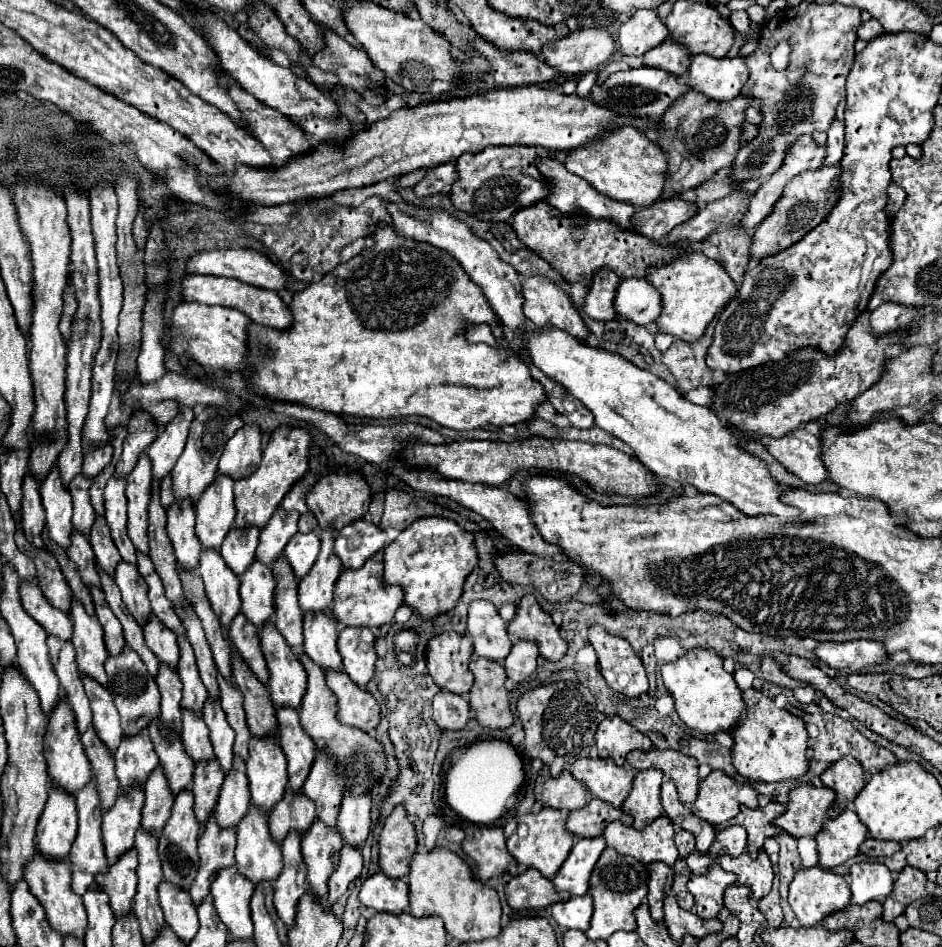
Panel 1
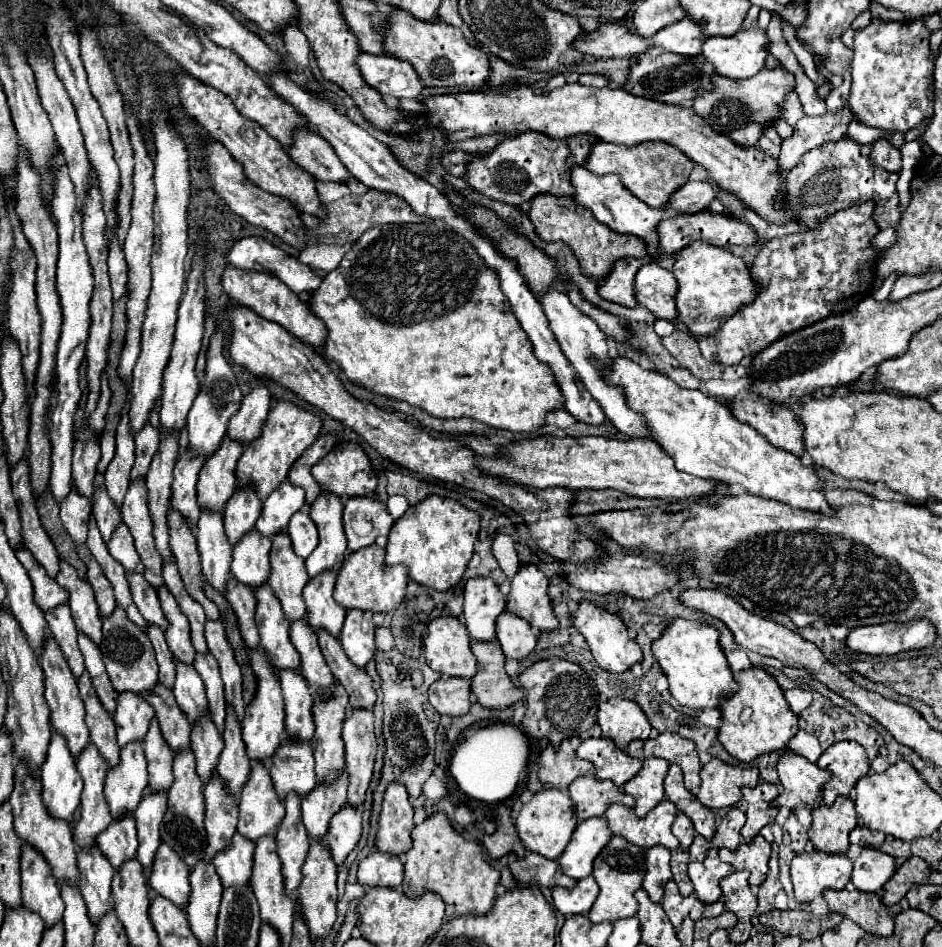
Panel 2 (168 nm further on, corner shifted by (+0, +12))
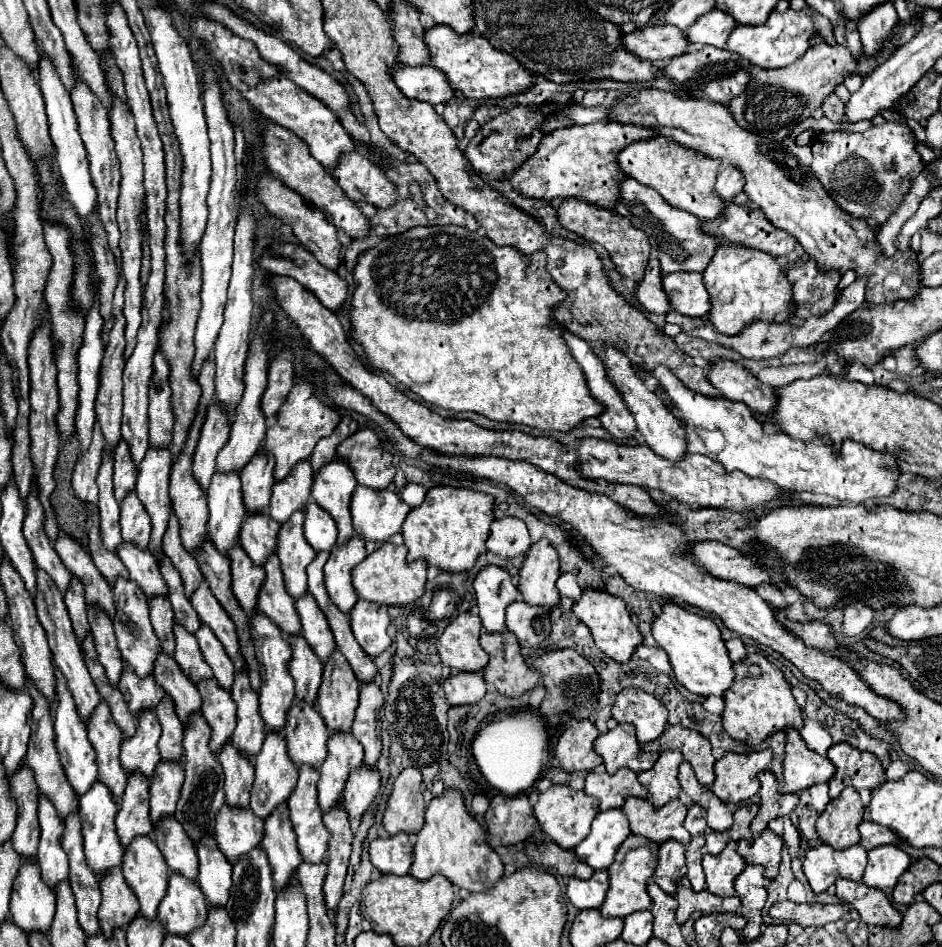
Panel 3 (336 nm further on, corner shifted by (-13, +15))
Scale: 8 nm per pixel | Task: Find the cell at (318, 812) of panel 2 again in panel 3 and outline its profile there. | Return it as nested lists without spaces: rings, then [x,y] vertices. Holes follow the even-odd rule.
[[[333,733],[327,741],[327,757],[319,767],[321,779],[317,783],[319,805],[329,811],[339,803],[341,791],[345,787],[351,769],[363,763],[363,747],[353,737],[353,733]]]

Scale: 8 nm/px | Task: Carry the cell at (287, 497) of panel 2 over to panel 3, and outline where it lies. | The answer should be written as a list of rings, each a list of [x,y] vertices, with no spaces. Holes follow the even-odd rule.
[[[299,461],[295,469],[283,481],[275,481],[273,485],[273,495],[271,495],[271,505],[269,505],[269,515],[285,523],[293,511],[305,507],[307,497],[311,493],[313,485],[313,469],[309,461]]]

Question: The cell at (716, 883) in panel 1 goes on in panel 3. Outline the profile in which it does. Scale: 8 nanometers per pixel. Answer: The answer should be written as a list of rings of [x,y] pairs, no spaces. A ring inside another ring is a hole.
[[[731,841],[719,855],[703,855],[707,889],[715,895],[735,895],[733,881],[745,869],[745,859],[737,853],[737,843]]]

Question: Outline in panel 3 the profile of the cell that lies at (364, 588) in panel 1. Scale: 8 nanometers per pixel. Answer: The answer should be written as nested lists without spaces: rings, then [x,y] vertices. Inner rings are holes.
[[[391,541],[383,543],[381,549],[373,551],[353,569],[353,587],[357,595],[365,601],[383,603],[383,605],[409,605],[425,593],[427,583],[427,563],[417,559],[407,563],[407,547],[393,545]]]

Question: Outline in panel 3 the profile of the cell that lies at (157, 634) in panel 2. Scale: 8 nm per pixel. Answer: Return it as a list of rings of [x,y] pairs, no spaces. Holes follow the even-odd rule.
[[[153,597],[149,599],[149,611],[151,611],[151,625],[155,629],[155,635],[161,641],[161,647],[167,655],[173,655],[175,651],[175,637],[173,637],[173,609],[167,597]]]

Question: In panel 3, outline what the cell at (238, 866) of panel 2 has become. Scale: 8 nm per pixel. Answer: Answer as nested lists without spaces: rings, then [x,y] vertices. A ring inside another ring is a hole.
[[[223,805],[215,819],[215,839],[229,863],[235,863],[245,851],[259,847],[263,839],[263,821],[255,817],[249,807]]]

